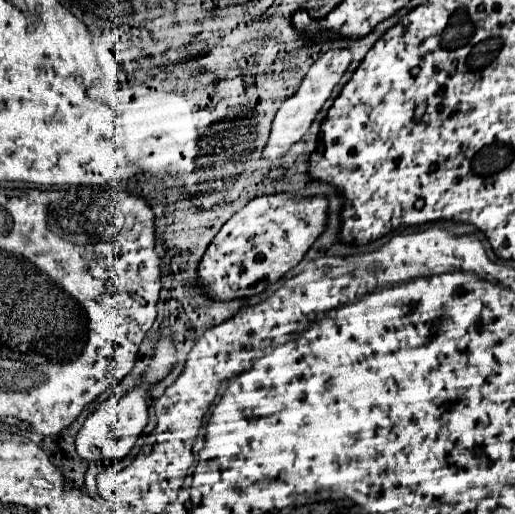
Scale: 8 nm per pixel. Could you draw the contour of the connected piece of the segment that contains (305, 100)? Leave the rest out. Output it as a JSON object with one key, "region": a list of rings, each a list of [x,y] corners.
{"region":[[[333,47],[329,51],[325,51],[315,63],[313,67],[309,69],[309,73],[305,75],[301,87],[297,89],[295,95],[291,95],[277,111],[275,119],[273,119],[273,125],[271,125],[271,133],[269,133],[269,141],[267,145],[263,147],[263,159],[269,159],[269,161],[275,161],[275,159],[281,159],[293,143],[297,143],[309,129],[309,125],[313,123],[315,115],[319,113],[319,109],[325,105],[325,101],[329,99],[333,87],[339,83],[341,75],[345,73],[345,69],[349,67],[351,63],[351,53],[345,49],[345,47]]]}

